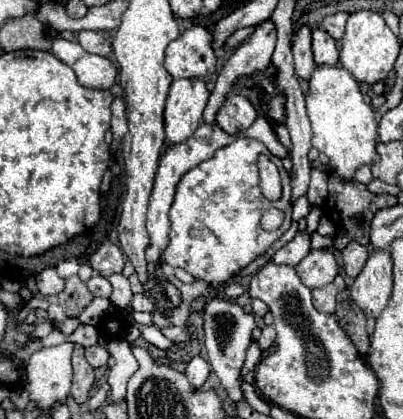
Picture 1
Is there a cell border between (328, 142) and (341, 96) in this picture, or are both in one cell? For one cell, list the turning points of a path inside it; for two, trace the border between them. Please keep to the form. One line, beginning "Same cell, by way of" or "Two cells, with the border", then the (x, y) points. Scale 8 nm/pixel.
Same cell, by way of (330, 119)

